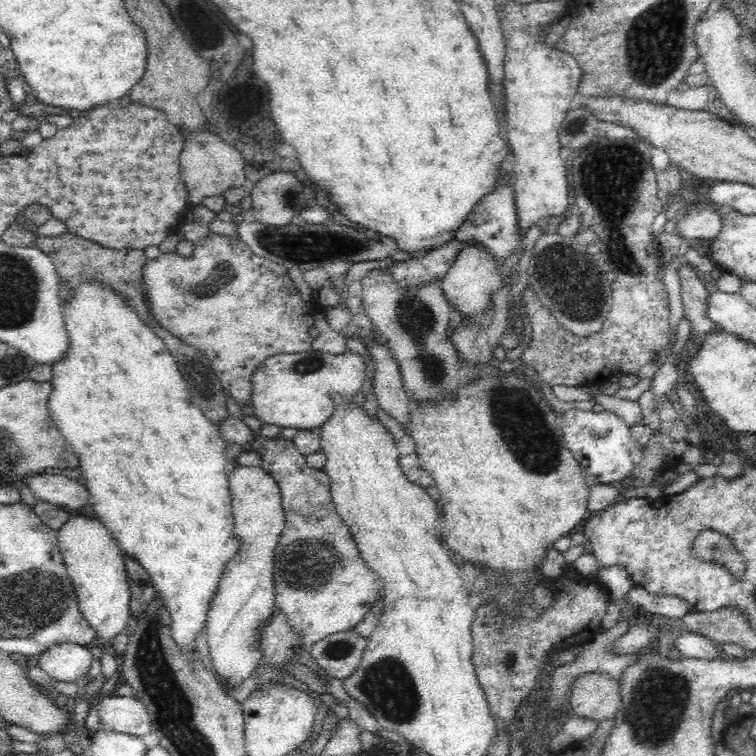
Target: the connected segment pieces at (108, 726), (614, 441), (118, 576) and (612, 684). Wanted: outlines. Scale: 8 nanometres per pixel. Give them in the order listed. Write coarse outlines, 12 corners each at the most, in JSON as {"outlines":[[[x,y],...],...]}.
{"outlines":[[[105,696],[99,728],[141,737],[151,731],[134,696]],[[572,409],[558,424],[595,484],[622,481],[642,462],[615,412]],[[73,514],[57,531],[80,612],[110,644],[131,592],[118,541]],[[583,674],[569,691],[572,712],[599,723],[622,704],[618,681]]]}

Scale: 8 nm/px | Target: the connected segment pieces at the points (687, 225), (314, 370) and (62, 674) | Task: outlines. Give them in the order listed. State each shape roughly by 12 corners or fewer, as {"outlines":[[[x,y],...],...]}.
{"outlines":[[[699,203],[676,223],[688,241],[712,240],[721,230],[717,208]],[[348,350],[277,354],[251,376],[254,418],[321,427],[361,392]],[[62,642],[41,654],[54,681],[76,683],[88,672],[89,646]]]}

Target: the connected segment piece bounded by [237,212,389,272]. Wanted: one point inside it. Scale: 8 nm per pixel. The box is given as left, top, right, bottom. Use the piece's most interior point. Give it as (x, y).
(311, 246)

